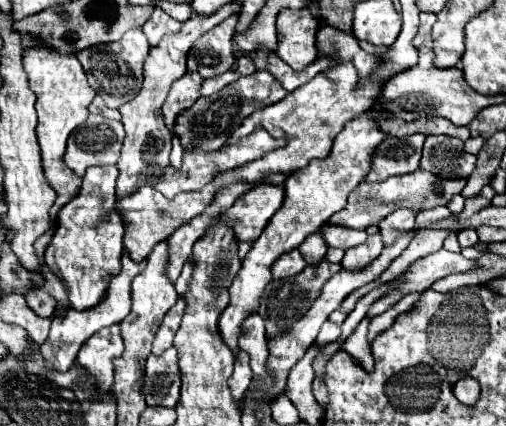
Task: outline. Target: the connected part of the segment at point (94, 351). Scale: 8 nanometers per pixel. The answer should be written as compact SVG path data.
M120 325L104 327L100 333L94 333L80 349L78 363L88 369L90 375L96 379L96 389L100 395L106 393L112 385L114 365L112 359L120 357L124 351L124 343L120 337Z

